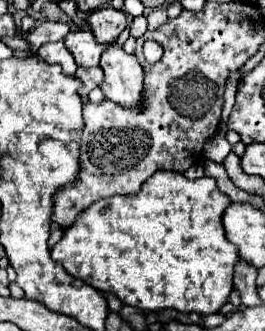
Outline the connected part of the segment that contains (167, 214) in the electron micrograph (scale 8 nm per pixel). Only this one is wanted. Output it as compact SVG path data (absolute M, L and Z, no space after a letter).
M158 171L148 177L134 197L106 197L86 209L74 225L70 225L62 239L52 249L52 259L62 263L64 269L92 287L114 293L122 303L144 309L178 309L182 313L216 313L232 291L232 273L238 263L238 247L224 235L222 215L230 207L230 197L222 193L212 177L196 181L174 171Z

